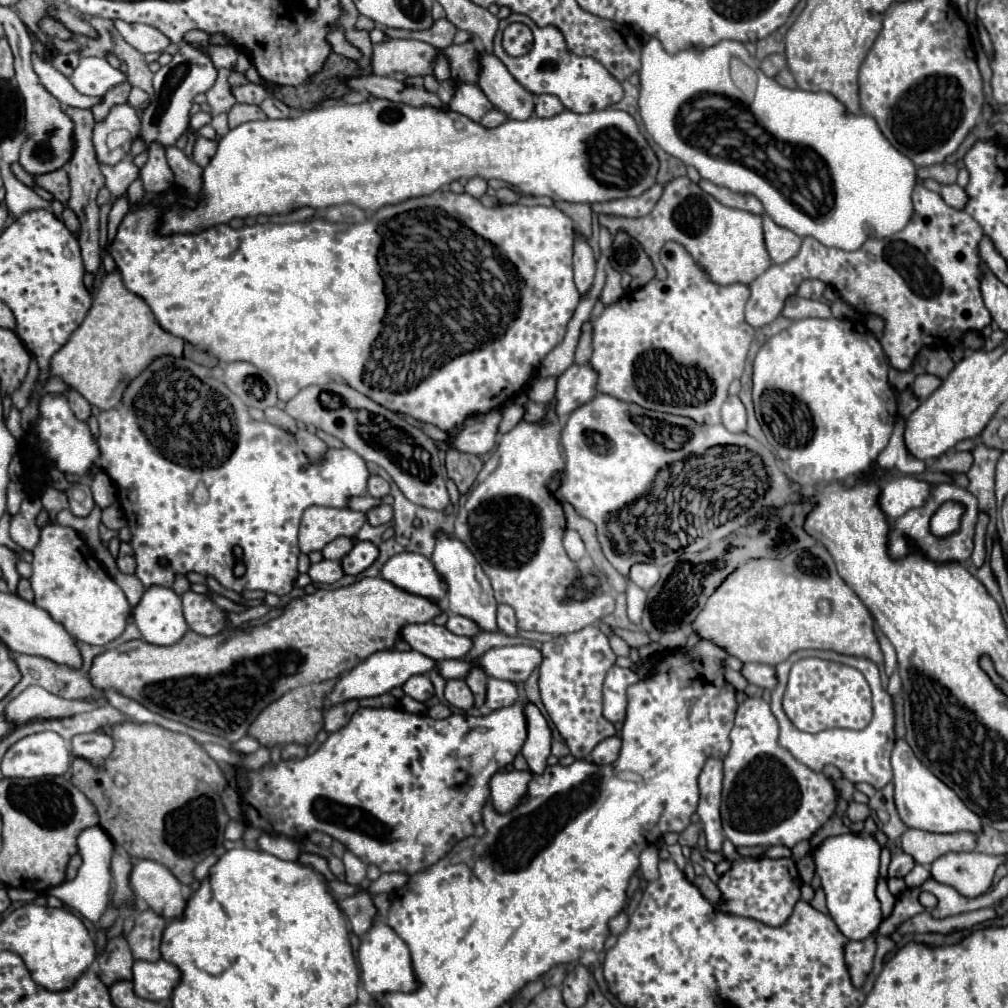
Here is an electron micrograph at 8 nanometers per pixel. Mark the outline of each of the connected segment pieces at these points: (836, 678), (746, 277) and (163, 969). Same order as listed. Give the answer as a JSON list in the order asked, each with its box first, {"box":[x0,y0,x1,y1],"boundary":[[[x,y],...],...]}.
[{"box":[783,658,873,732],"boundary":[[[803,658],[793,664],[789,684],[783,696],[783,710],[803,732],[821,732],[827,728],[863,730],[873,716],[871,690],[863,674],[855,668],[827,662],[821,658]]]},{"box":[599,176,773,284],"boundary":[[[687,176],[675,178],[669,184],[665,184],[659,202],[647,216],[615,218],[601,214],[599,224],[605,226],[611,236],[615,236],[621,230],[633,236],[645,248],[645,254],[651,258],[657,272],[655,276],[659,280],[667,278],[665,268],[659,264],[659,250],[669,240],[679,242],[693,256],[693,260],[709,272],[709,276],[717,284],[733,284],[733,282],[749,284],[773,264],[765,250],[761,216],[743,214],[743,210],[731,210],[721,202],[715,202],[711,194],[703,192]]]},{"box":[133,960,181,1002],"boundary":[[[137,960],[133,964],[133,984],[135,984],[135,994],[139,998],[163,1002],[169,1000],[173,988],[179,984],[181,972],[175,964],[157,960],[157,962],[147,962],[147,960]]]}]

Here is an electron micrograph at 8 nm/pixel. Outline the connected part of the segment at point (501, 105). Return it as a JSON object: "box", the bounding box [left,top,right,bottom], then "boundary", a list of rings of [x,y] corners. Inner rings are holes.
{"box":[479,56,533,120],"boundary":[[[481,56],[479,88],[489,102],[501,110],[509,120],[527,120],[533,116],[533,94],[525,90],[499,62],[497,56]]]}

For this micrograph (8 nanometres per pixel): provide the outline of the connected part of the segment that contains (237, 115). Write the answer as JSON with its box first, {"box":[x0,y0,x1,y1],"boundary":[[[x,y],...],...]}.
{"box":[229,104,267,128],"boundary":[[[235,104],[229,110],[229,128],[235,128],[239,124],[251,122],[251,120],[265,120],[267,116],[261,112],[259,106],[249,106],[249,104]]]}

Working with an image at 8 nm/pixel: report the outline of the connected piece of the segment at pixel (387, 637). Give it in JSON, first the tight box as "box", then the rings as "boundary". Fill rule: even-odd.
{"box":[91,576,443,744],"boundary":[[[379,576],[365,578],[345,588],[321,588],[315,594],[291,600],[279,618],[263,626],[247,630],[223,630],[211,638],[203,638],[189,630],[173,646],[151,646],[143,640],[125,642],[95,658],[91,682],[101,690],[115,688],[151,712],[183,722],[191,728],[199,728],[201,732],[221,736],[233,744],[247,734],[247,728],[259,716],[259,712],[265,710],[273,700],[279,700],[285,692],[339,678],[341,674],[353,670],[357,660],[365,660],[381,650],[391,650],[407,624],[431,622],[441,612],[443,610],[433,600],[405,592],[389,580]]]}

